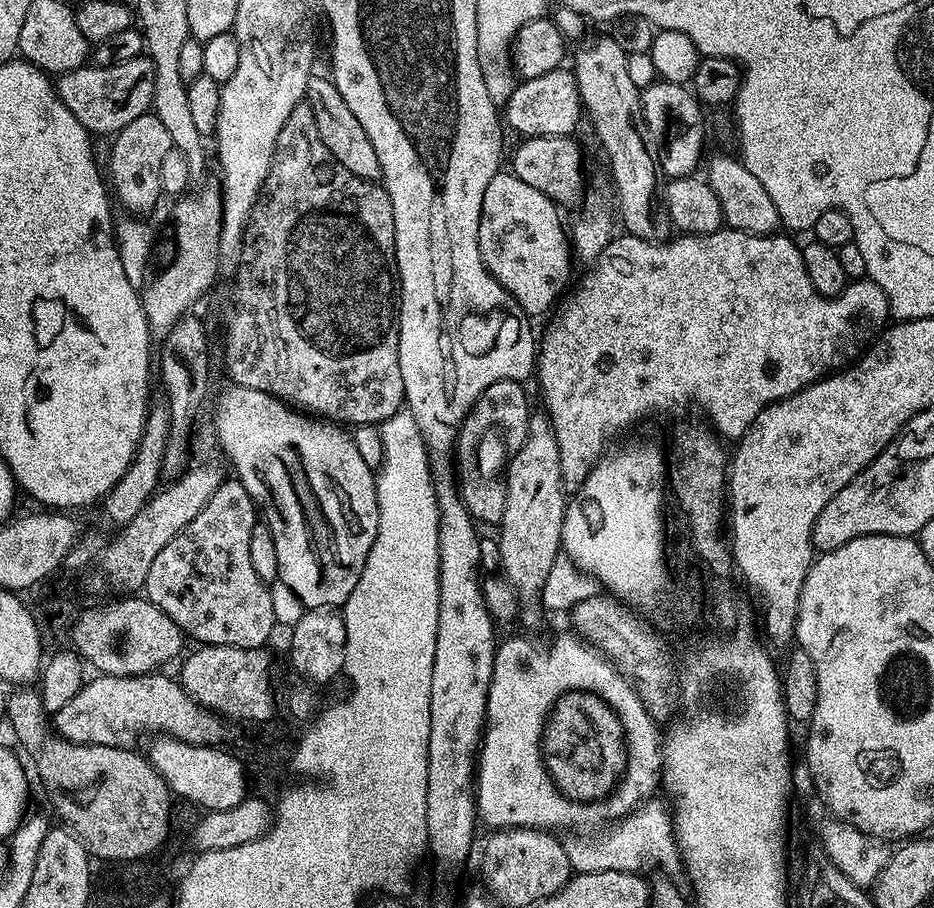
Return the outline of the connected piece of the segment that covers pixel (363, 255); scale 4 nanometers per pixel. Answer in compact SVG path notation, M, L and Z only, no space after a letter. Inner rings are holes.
M306 102L296 104L294 110L290 110L290 118L282 122L282 130L274 146L270 170L266 174L264 184L260 187L260 195L256 197L256 204L252 208L244 231L244 244L240 248L238 263L240 265L236 268L236 285L232 288L232 305L228 308L228 321L224 324L224 368L228 371L228 376L232 379L229 381L233 385L250 390L262 390L297 410L327 418L332 422L339 422L344 426L379 426L405 407L402 366L398 366L400 325L398 323L396 235L392 203L384 187L379 183L363 180L350 174L350 170L346 170L346 166L342 166L342 162L338 162L338 158L334 158L334 154L326 150L326 142L318 138L314 110L310 110Z

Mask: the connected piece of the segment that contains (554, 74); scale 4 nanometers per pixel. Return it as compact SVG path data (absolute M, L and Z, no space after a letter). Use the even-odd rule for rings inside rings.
M561 66L550 70L550 74L542 74L539 78L521 79L508 99L508 103L503 105L502 116L505 121L513 120L520 127L520 136L527 138L530 136L572 136L575 128L580 124L580 116L585 115L586 109L580 101L580 90L576 81L575 71Z

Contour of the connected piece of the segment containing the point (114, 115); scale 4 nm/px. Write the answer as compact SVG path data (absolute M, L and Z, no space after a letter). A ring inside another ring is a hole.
M141 54L130 58L130 62L118 62L105 68L75 68L73 72L63 73L55 81L54 87L66 110L70 110L70 114L74 114L78 122L82 122L87 132L97 137L111 137L130 126L134 118L151 109L154 94L154 62L148 59L147 55Z

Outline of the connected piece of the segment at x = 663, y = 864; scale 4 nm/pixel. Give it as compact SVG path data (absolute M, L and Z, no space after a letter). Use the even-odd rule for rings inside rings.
M652 798L647 801L646 806L641 806L631 812L622 820L617 820L595 834L572 834L569 841L564 845L566 854L570 858L570 866L573 873L597 872L598 870L622 870L623 872L643 873L647 864L653 864L668 874L676 874L681 871L682 857L680 849L676 847L676 833L674 831L674 816L671 811L664 809L665 801Z

